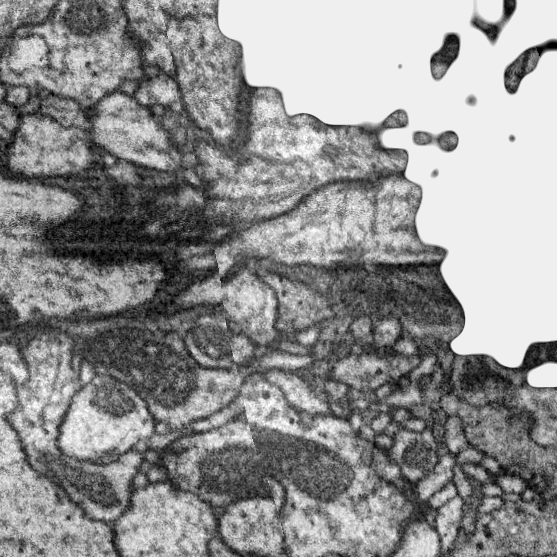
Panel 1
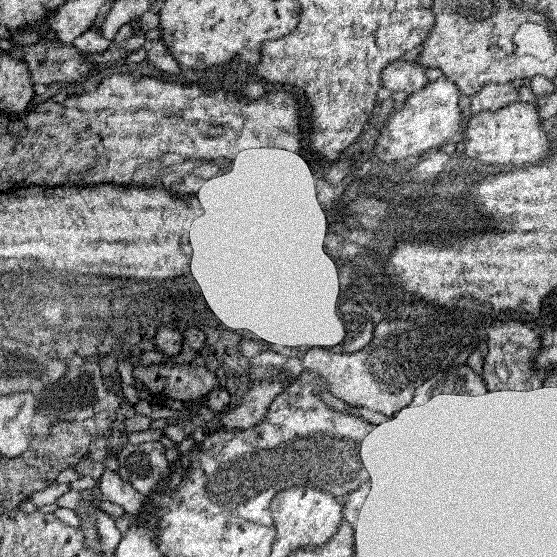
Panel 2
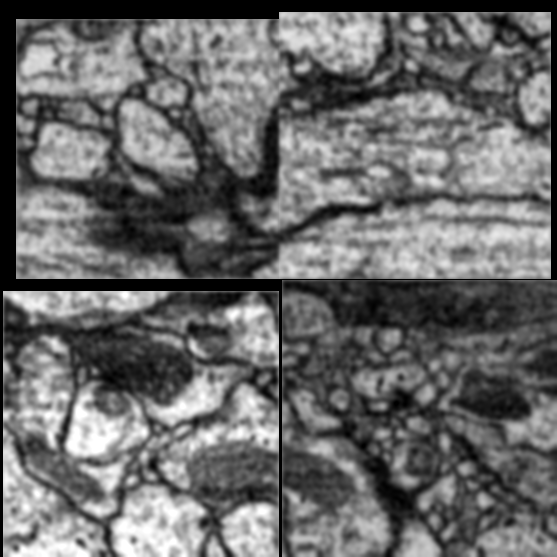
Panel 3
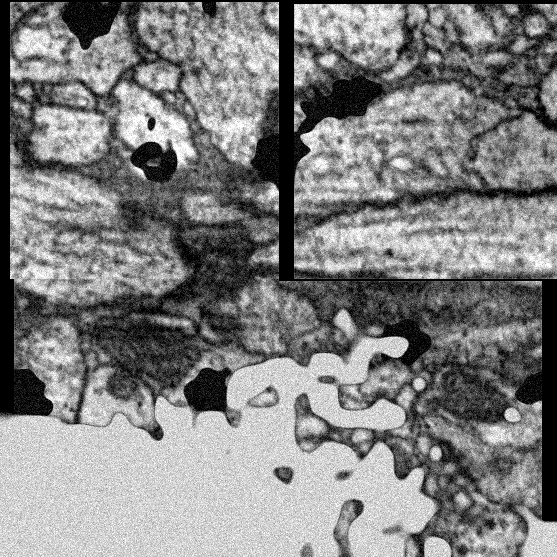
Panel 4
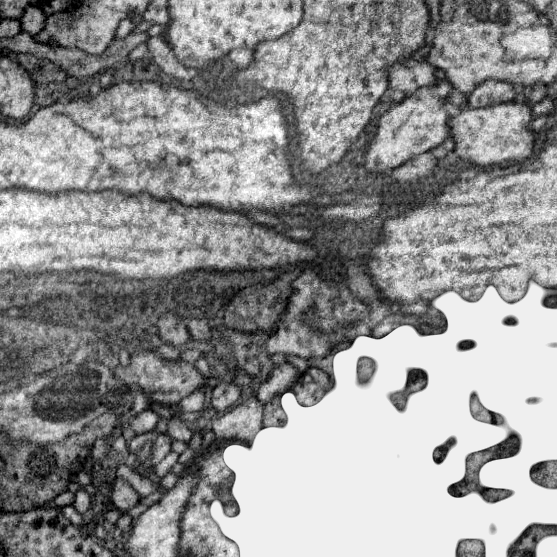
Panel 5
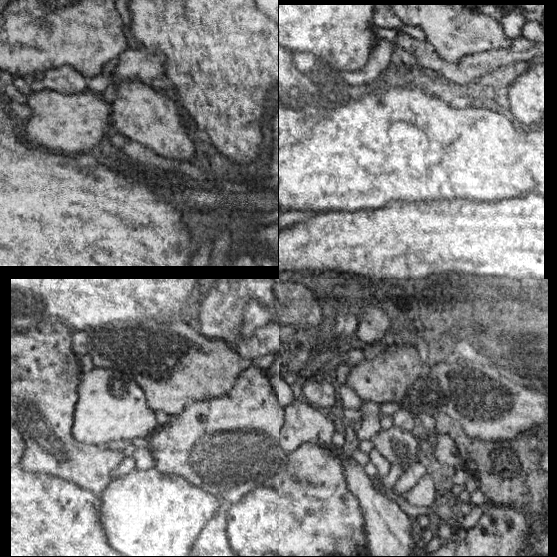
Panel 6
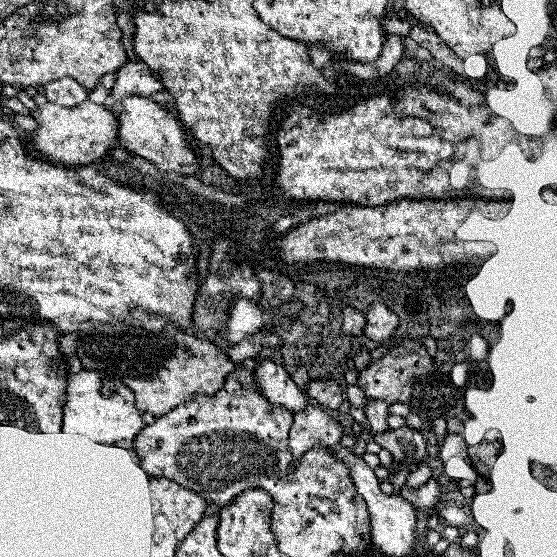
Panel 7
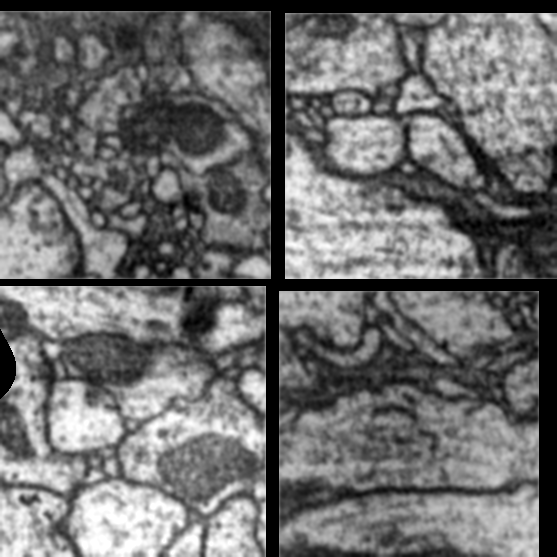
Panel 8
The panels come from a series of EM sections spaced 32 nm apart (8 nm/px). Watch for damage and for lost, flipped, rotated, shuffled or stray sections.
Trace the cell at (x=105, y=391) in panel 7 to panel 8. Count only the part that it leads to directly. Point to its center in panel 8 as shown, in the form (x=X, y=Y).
(x=83, y=418)

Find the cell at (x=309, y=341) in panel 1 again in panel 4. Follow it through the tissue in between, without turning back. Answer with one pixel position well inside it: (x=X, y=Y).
(x=255, y=315)

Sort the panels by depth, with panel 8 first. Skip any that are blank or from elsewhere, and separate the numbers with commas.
8, 7, 6, 5, 4, 3, 2, 1

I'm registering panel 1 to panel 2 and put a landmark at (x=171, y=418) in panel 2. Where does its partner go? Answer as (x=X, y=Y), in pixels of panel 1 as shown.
(x=382, y=406)

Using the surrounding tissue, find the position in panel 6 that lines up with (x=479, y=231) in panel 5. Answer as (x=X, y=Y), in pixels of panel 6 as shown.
(x=76, y=218)

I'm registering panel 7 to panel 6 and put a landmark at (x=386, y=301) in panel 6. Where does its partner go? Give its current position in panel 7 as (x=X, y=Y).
(x=395, y=302)

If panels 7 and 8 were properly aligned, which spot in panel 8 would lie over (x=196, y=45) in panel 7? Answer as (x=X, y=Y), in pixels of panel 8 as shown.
(x=481, y=57)

